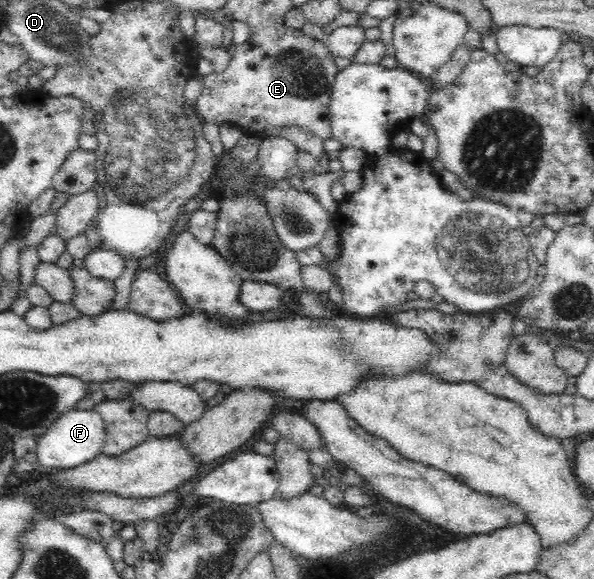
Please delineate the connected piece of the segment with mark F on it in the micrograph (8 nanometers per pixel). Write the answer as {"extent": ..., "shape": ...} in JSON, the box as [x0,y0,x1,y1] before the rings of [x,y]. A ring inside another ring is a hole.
{"extent":[36,410,106,469],"shape":[[[69,410],[63,413],[43,436],[36,441],[36,457],[41,467],[71,469],[93,461],[101,453],[106,441],[106,430],[102,418],[95,410]]]}

